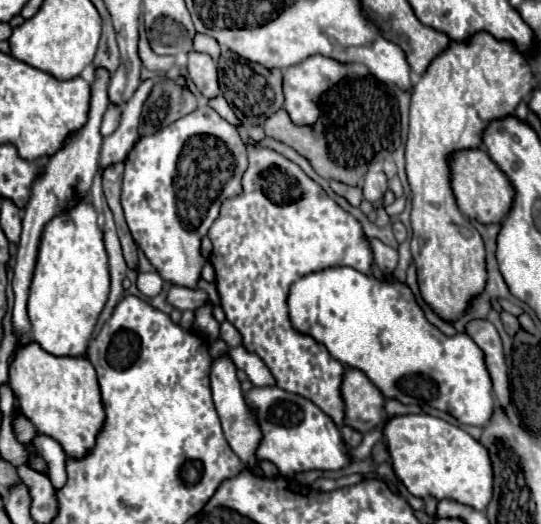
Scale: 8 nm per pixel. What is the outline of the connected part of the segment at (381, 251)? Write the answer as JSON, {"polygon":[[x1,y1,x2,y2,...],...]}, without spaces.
{"polygon":[[368,237,366,241,368,241,370,247,372,247,374,261,376,261,376,265,380,267,380,271,392,275,392,271,394,271,396,265,398,265,398,251,396,251,394,247,384,245,382,241,378,241,378,239,374,239,374,237]]}

